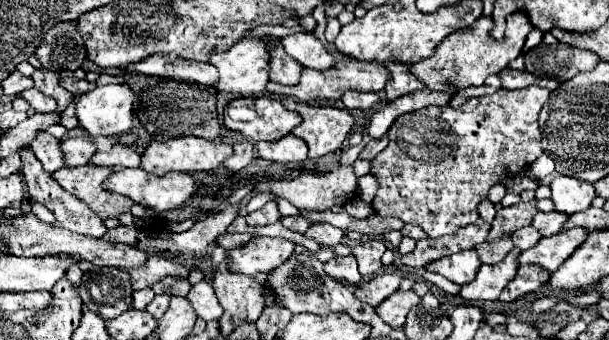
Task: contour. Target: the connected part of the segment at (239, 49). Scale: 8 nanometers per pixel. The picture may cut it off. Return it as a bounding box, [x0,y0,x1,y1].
[210,34,282,96]

